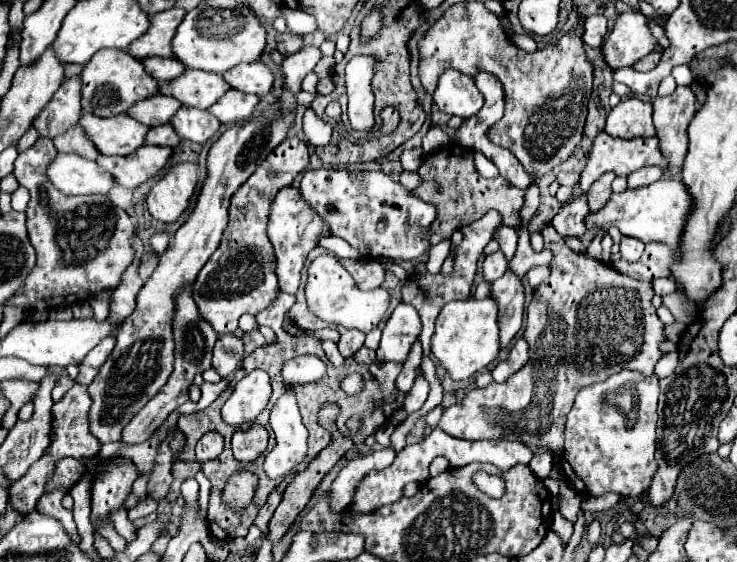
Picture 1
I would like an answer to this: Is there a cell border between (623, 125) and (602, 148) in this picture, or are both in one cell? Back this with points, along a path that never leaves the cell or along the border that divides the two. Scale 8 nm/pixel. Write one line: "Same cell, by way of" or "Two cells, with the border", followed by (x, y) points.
Two cells, with the border (604, 130), (613, 137), (622, 137), (625, 139), (636, 139), (639, 137), (647, 138), (656, 136)

